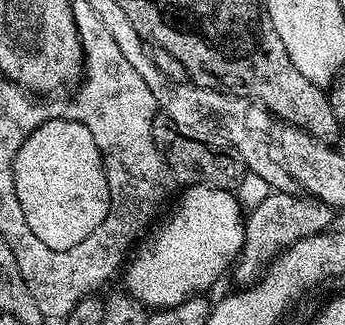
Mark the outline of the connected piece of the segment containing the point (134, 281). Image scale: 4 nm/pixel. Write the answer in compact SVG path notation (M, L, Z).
M187 186L184 191L179 198L179 203L175 206L175 211L134 247L125 266L125 271L127 270L126 293L133 295L138 302L142 302L148 308L176 306L185 297L207 292L207 289L226 270L228 273L232 269L233 263L239 257L239 249L243 247L245 210L232 191L212 186Z

